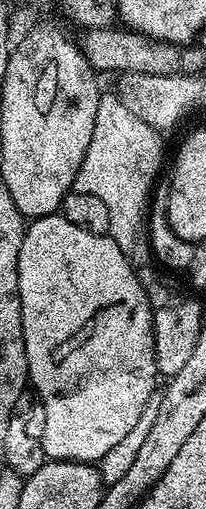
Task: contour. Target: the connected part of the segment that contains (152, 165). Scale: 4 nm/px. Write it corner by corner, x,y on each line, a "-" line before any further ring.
102,96
99,111
95,111
95,131
91,131
87,155
73,184
76,192
103,199
107,211
115,219
111,226
113,242
128,258
134,256
132,250
143,229
147,202
159,177
161,138
162,134
135,115
119,96

